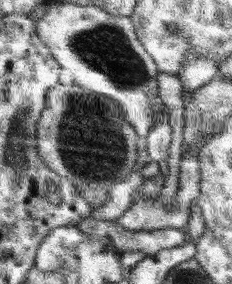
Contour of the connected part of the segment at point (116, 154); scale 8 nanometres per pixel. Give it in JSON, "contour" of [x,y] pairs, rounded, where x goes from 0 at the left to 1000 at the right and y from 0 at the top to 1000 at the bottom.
{"contour":[[[272,296],[228,303],[198,331],[198,370],[155,444],[155,525],[220,599],[319,648],[397,743],[461,711],[491,648],[655,567],[629,482],[599,482],[547,426],[517,423],[491,356],[366,306]]]}

